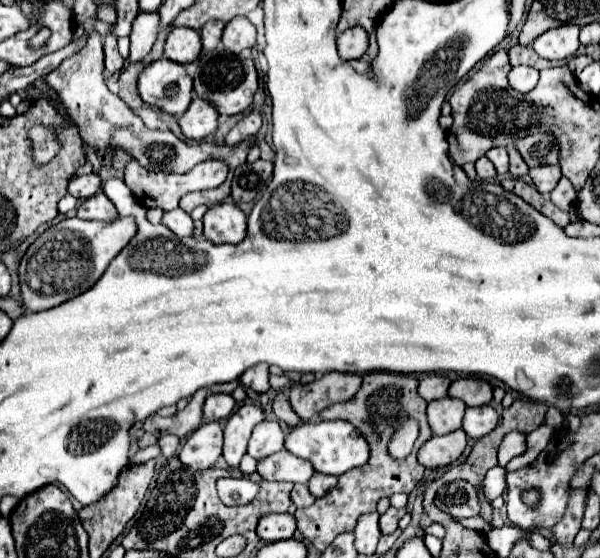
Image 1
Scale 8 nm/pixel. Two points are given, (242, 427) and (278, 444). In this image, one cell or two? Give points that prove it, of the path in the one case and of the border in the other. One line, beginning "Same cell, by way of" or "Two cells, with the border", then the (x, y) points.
Two cells, with the border (247, 454), (247, 446), (249, 440), (251, 439), (251, 434), (253, 433), (254, 427), (265, 420)

